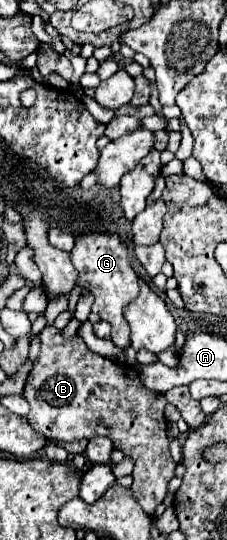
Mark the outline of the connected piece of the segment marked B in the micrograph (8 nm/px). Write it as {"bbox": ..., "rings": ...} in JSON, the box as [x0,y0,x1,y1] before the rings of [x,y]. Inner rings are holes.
{"bbox":[23,326,177,516],"rings":[[[55,326],[43,328],[41,340],[39,360],[23,392],[31,404],[27,420],[31,420],[35,432],[57,442],[107,436],[117,450],[135,462],[131,492],[141,508],[153,516],[167,494],[167,484],[175,476],[177,466],[169,454],[165,396],[145,388],[135,368],[89,352],[81,340],[63,342]]]}

